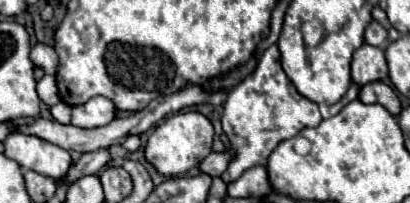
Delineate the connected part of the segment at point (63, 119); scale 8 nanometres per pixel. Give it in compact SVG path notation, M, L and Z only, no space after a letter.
M59 102L59 104L55 104L55 106L51 108L51 114L53 114L53 118L55 118L57 122L67 124L67 122L71 120L71 106L65 104L65 102Z

